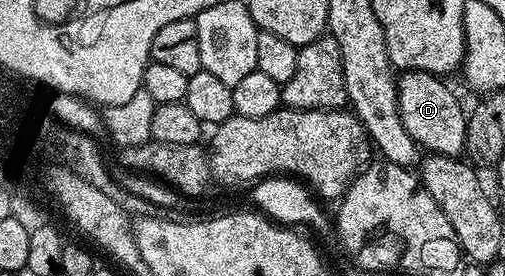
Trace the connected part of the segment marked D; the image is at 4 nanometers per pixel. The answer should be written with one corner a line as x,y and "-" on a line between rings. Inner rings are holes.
404,71
398,76
395,88
401,121
424,152
433,155
459,157
464,154
465,129
468,112
463,111
459,99
446,87
444,80
433,73
424,71

